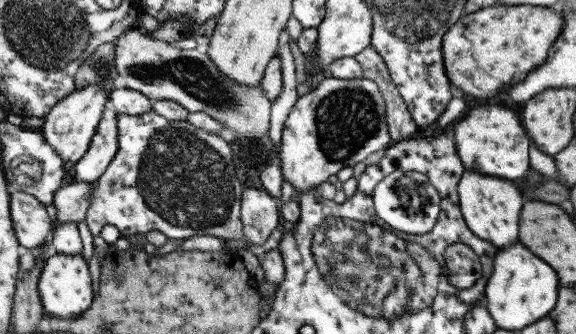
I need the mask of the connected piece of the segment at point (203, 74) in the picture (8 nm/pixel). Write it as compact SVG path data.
M137 26L119 35L113 54L112 64L125 81L125 89L135 90L151 101L172 100L188 112L205 112L239 137L259 138L268 132L270 100L260 88L241 86L227 78L207 54L155 41Z

